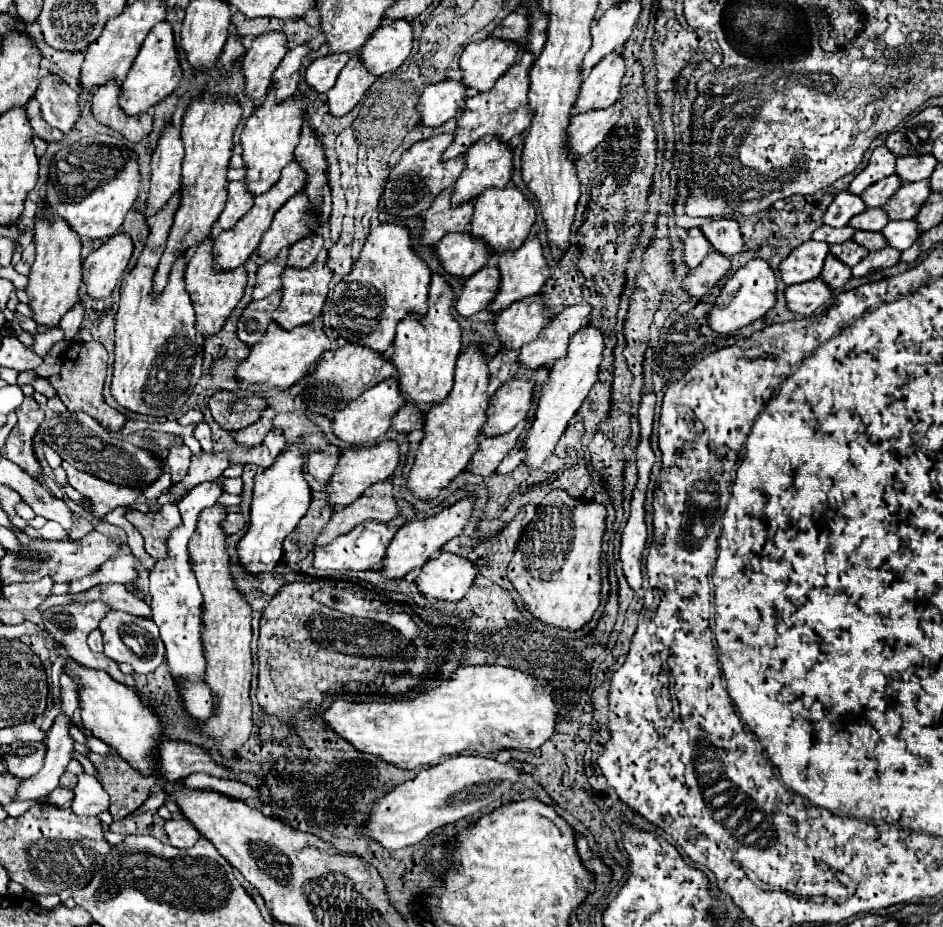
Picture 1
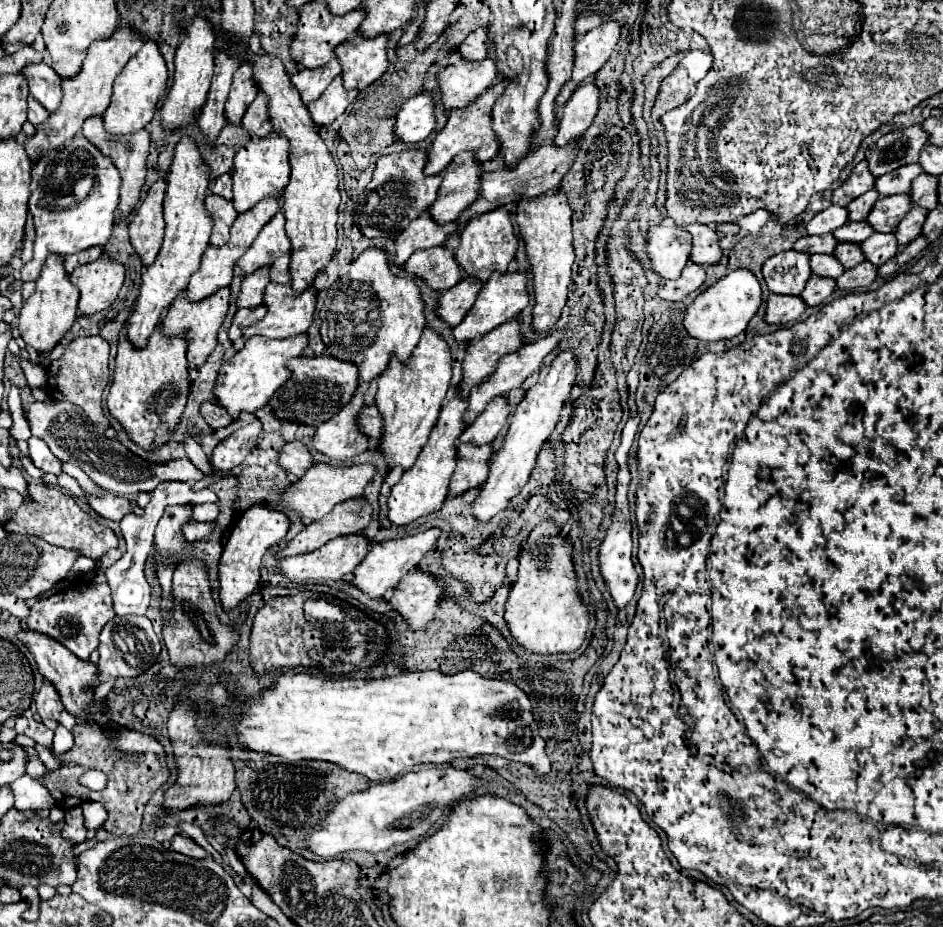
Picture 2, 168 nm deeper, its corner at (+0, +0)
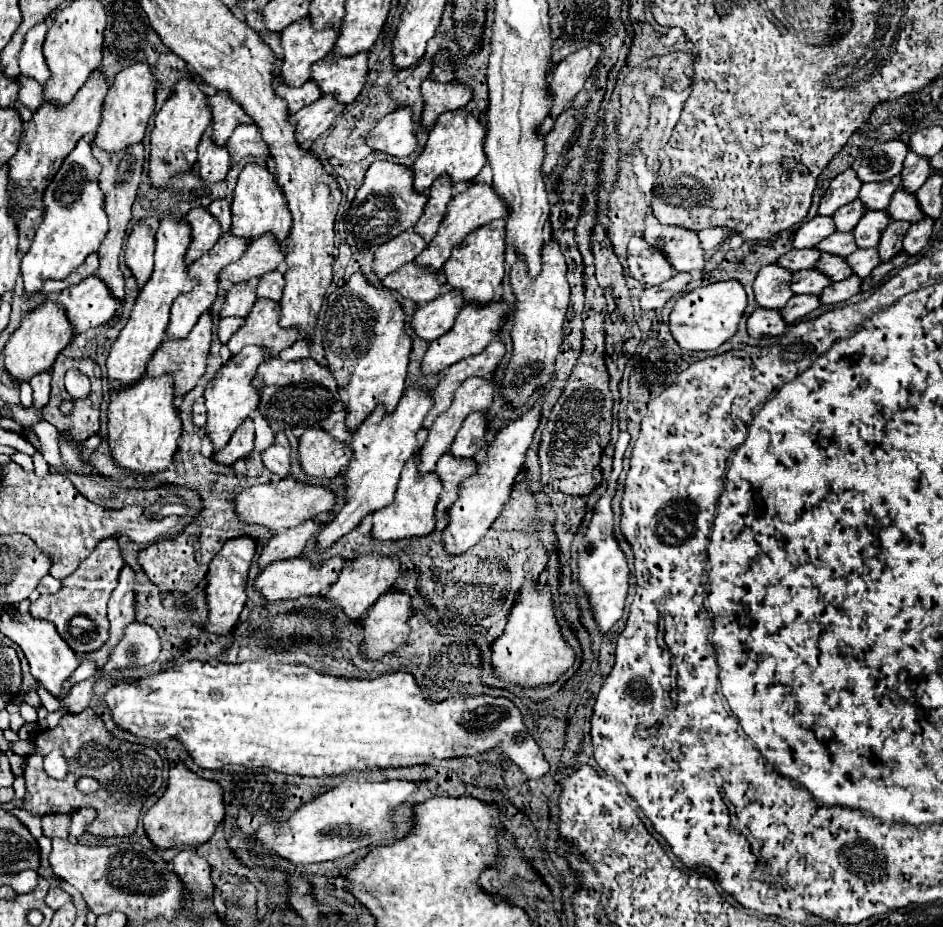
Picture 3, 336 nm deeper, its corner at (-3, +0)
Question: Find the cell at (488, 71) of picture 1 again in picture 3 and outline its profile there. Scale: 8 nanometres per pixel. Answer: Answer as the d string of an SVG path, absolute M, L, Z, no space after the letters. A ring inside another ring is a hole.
M425 78L421 84L421 92L425 98L423 128L431 128L437 116L449 110L463 108L473 98L473 88L459 80L451 80L443 84L443 82L437 82L435 78Z

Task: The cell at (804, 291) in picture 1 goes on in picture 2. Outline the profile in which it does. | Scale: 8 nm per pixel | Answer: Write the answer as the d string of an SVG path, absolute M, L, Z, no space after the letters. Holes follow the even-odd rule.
M770 294L766 302L766 312L764 312L764 322L766 324L790 324L796 322L802 312L806 310L806 304L802 302L800 296L776 296Z

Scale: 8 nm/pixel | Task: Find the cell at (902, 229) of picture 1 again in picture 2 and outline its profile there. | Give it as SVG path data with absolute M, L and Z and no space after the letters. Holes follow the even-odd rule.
M892 232L890 234L872 234L868 240L864 240L860 244L860 248L864 252L864 258L868 262L872 262L874 266L882 266L890 258L894 258L898 252L898 244L896 244L896 238Z

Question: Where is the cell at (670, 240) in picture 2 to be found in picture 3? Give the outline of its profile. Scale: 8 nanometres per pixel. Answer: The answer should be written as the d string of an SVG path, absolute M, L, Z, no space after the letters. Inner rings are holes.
M633 236L627 246L629 254L629 272L633 278L641 280L647 286L657 286L665 280L671 280L677 270L669 262L667 254L651 244L643 236Z

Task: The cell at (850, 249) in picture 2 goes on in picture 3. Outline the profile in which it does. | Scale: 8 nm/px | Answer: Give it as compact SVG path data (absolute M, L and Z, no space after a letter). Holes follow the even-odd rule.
M825 252L819 258L819 264L815 268L819 268L821 272L825 272L831 280L843 280L845 276L851 276L853 274L853 268L847 264L845 258L835 256L835 254L829 254L829 252Z

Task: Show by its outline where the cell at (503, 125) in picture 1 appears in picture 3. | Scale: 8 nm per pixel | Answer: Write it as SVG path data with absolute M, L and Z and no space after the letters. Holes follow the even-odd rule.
M459 108L453 112L445 112L437 118L435 126L429 132L429 140L421 156L415 160L415 188L417 192L423 192L431 188L431 184L441 176L449 174L455 182L461 180L473 180L479 170L487 164L487 154L483 150L483 140L487 134L487 124L481 116L475 116L467 108Z

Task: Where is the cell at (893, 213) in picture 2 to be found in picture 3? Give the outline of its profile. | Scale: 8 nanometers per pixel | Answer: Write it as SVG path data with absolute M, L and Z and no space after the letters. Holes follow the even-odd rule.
M869 210L863 214L863 220L855 226L855 242L859 248L871 248L877 246L881 240L883 230L891 224L891 216L887 210Z

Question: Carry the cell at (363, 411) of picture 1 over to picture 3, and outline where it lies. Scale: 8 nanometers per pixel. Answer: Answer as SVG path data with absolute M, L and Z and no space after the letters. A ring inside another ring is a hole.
M311 428L299 438L299 462L313 480L327 480L343 472L353 450L323 428Z

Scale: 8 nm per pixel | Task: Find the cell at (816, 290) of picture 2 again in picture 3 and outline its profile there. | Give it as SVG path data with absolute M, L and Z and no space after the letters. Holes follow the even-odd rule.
M799 294L799 296L793 296L781 310L781 316L785 318L787 324L795 322L795 320L801 320L805 318L809 312L817 310L821 306L821 300L819 296L811 296L811 294Z

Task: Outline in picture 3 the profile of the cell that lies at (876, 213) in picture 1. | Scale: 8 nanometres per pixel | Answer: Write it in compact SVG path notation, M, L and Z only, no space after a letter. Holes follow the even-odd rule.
M833 232L831 236L827 236L827 240L819 242L817 248L821 252L831 252L837 256L849 256L851 252L857 250L857 244L855 244L853 232Z

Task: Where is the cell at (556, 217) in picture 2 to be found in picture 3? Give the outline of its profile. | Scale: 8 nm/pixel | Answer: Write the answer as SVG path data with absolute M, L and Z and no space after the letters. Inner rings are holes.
M549 238L549 242L543 244L541 252L541 272L537 278L529 276L527 262L523 258L517 258L511 266L511 286L517 296L517 308L513 318L513 358L507 366L507 374L501 380L505 400L513 406L521 406L529 400L529 396L545 386L549 378L553 376L555 358L559 354L561 336L563 336L563 320L569 304L569 284L567 284L567 262L561 254L559 242L555 238Z

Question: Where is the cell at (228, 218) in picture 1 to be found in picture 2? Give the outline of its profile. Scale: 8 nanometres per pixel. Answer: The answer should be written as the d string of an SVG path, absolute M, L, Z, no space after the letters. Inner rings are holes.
M210 192L206 196L206 200L204 200L204 206L208 208L208 214L214 220L210 246L220 246L220 244L224 244L228 240L230 226L238 218L238 212L234 210L232 202L228 202L228 200L224 200L224 198L216 196L216 194L210 194Z

